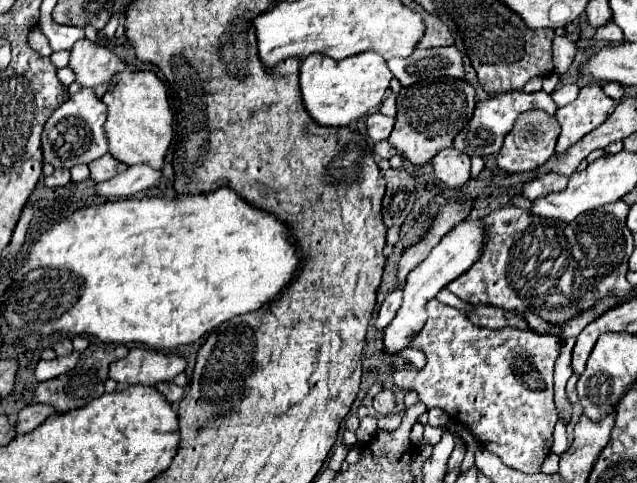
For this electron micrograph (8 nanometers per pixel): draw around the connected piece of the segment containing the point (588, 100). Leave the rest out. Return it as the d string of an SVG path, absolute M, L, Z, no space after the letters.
M598 83L582 87L578 97L572 103L556 111L556 119L562 127L562 133L558 137L554 153L556 155L566 153L586 133L602 125L614 107L616 107L616 101L606 97Z

